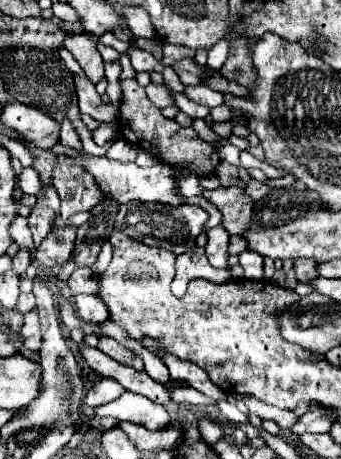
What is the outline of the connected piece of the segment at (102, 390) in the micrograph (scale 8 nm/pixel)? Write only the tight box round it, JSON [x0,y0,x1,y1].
[86,378,122,408]

